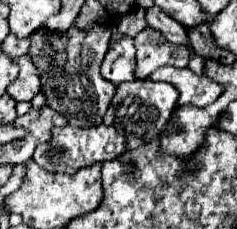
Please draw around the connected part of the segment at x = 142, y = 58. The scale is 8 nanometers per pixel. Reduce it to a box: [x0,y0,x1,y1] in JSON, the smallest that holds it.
[135,28,189,80]

